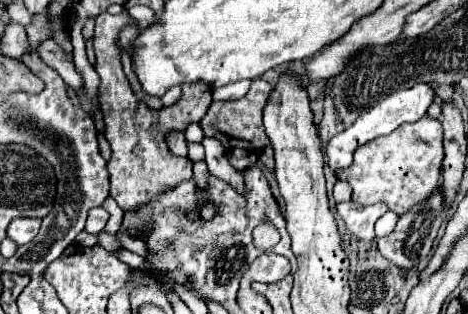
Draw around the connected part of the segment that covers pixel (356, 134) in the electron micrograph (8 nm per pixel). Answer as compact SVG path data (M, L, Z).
M415 84L413 88L397 90L397 92L389 94L389 96L385 96L385 98L383 98L381 102L377 102L373 108L365 110L365 112L355 120L353 126L345 128L341 134L333 136L333 138L323 146L323 150L325 150L325 154L327 154L327 164L329 164L329 168L331 168L335 174L337 174L339 170L349 168L349 166L353 164L353 152L355 152L359 146L367 144L367 142L371 142L371 140L375 140L375 138L379 138L379 136L391 134L395 128L399 128L399 126L405 124L405 122L421 120L421 118L427 114L427 108L431 106L431 102L433 102L433 90L431 90L427 84Z

